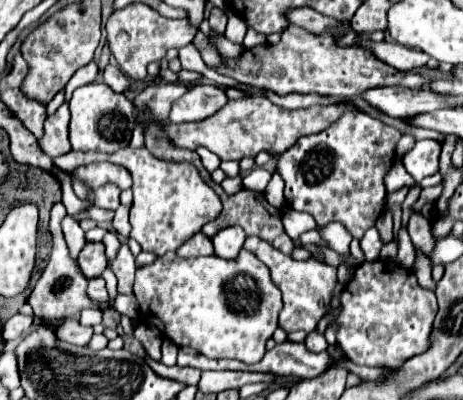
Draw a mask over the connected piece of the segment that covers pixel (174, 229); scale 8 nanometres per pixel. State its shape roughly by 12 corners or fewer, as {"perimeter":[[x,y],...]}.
{"perimeter":[[146,147],[70,151],[66,173],[92,161],[130,171],[130,237],[158,257],[222,211],[194,165]]}

